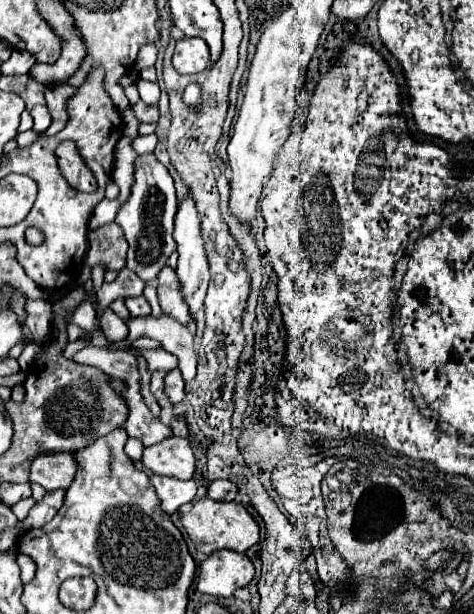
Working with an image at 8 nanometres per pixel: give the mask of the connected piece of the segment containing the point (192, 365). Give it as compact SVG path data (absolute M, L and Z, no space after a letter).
M152 315L132 317L132 319L128 319L126 325L130 329L130 335L128 335L126 341L112 343L108 348L110 351L118 351L126 345L131 345L132 341L138 339L140 335L152 337L168 353L178 357L178 361L180 361L178 369L182 371L184 381L186 383L194 381L194 375L196 375L196 353L194 353L194 347L192 347L194 333L192 333L190 327L176 323L174 319L170 319L166 315L160 315L160 317L152 317Z

